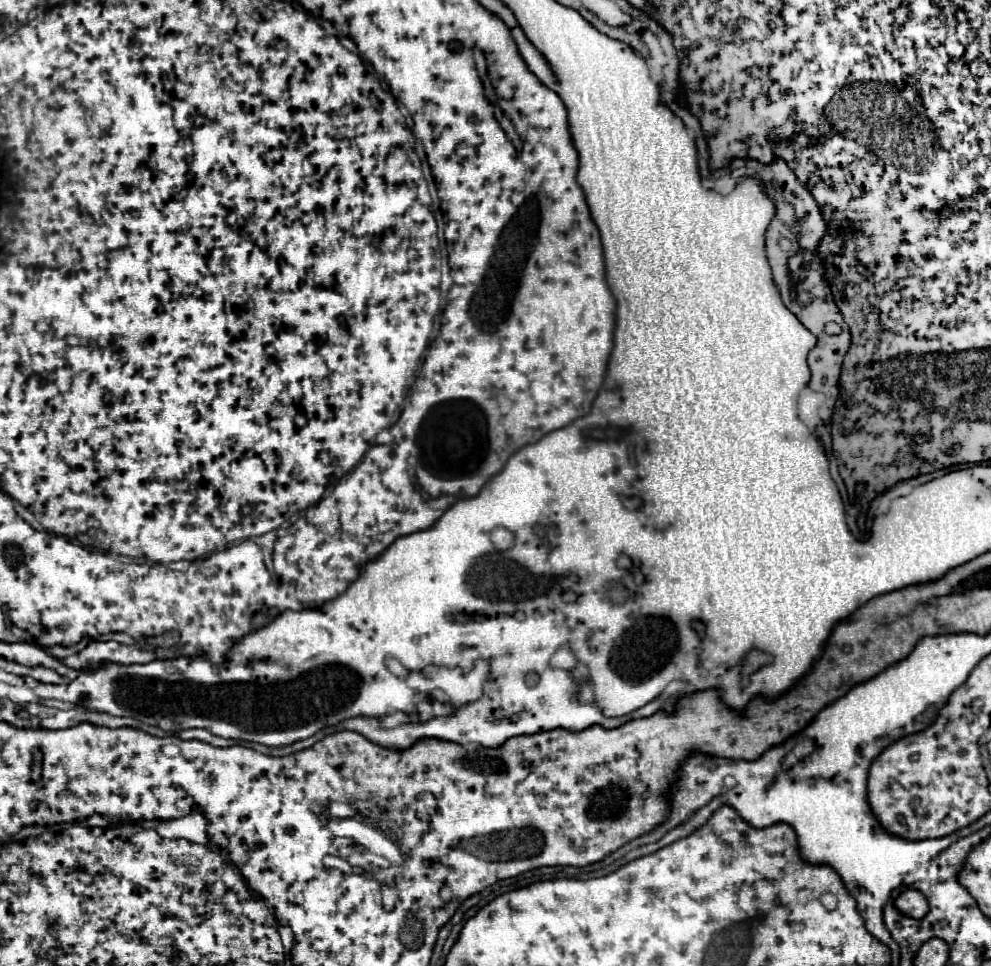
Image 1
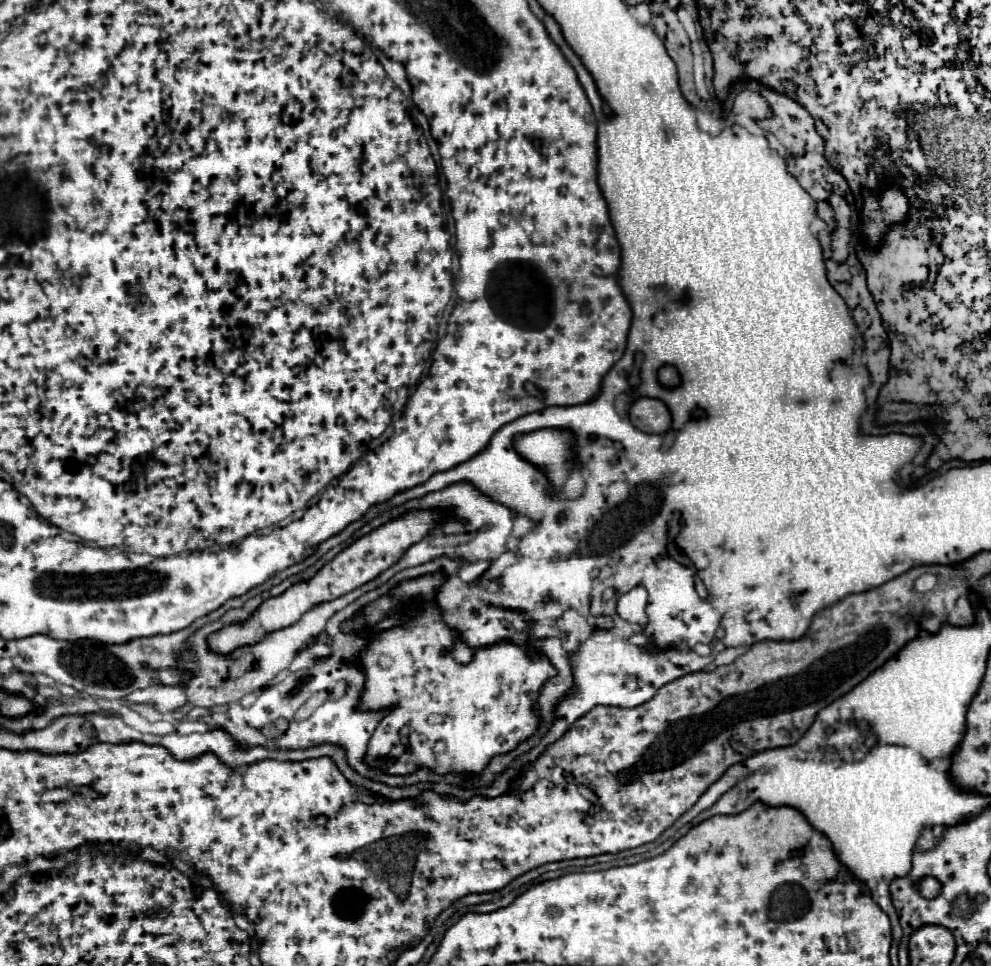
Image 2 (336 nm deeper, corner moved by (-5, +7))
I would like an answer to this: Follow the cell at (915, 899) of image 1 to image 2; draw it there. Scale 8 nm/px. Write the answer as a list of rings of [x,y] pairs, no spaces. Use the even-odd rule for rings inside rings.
[[[923,878],[921,880],[921,884],[919,884],[919,894],[923,896],[923,898],[935,898],[937,894],[941,892],[941,884],[935,880],[935,878]]]

